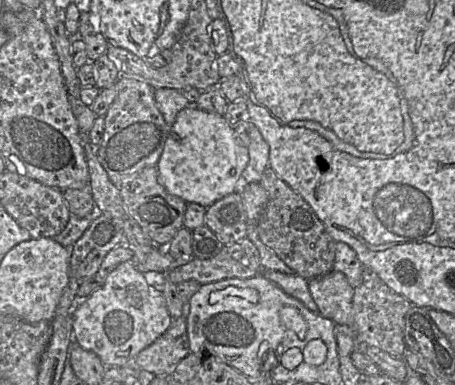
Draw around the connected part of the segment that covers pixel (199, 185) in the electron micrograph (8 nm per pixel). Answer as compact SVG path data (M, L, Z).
M189 105L177 114L170 127L170 133L156 167L159 181L169 194L181 198L186 203L197 203L207 208L231 193L240 193L239 180L248 158L247 147L239 141L234 127L223 116Z

